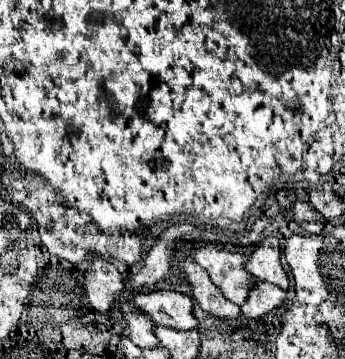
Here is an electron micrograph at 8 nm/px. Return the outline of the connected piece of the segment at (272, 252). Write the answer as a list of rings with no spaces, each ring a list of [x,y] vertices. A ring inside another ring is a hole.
[[[269,237],[269,239],[263,239],[257,247],[257,251],[251,255],[249,263],[247,263],[247,269],[257,277],[257,279],[263,279],[263,281],[269,281],[269,283],[275,283],[279,289],[287,291],[289,287],[289,279],[283,275],[279,275],[283,269],[279,267],[279,243],[275,245],[275,237]]]

